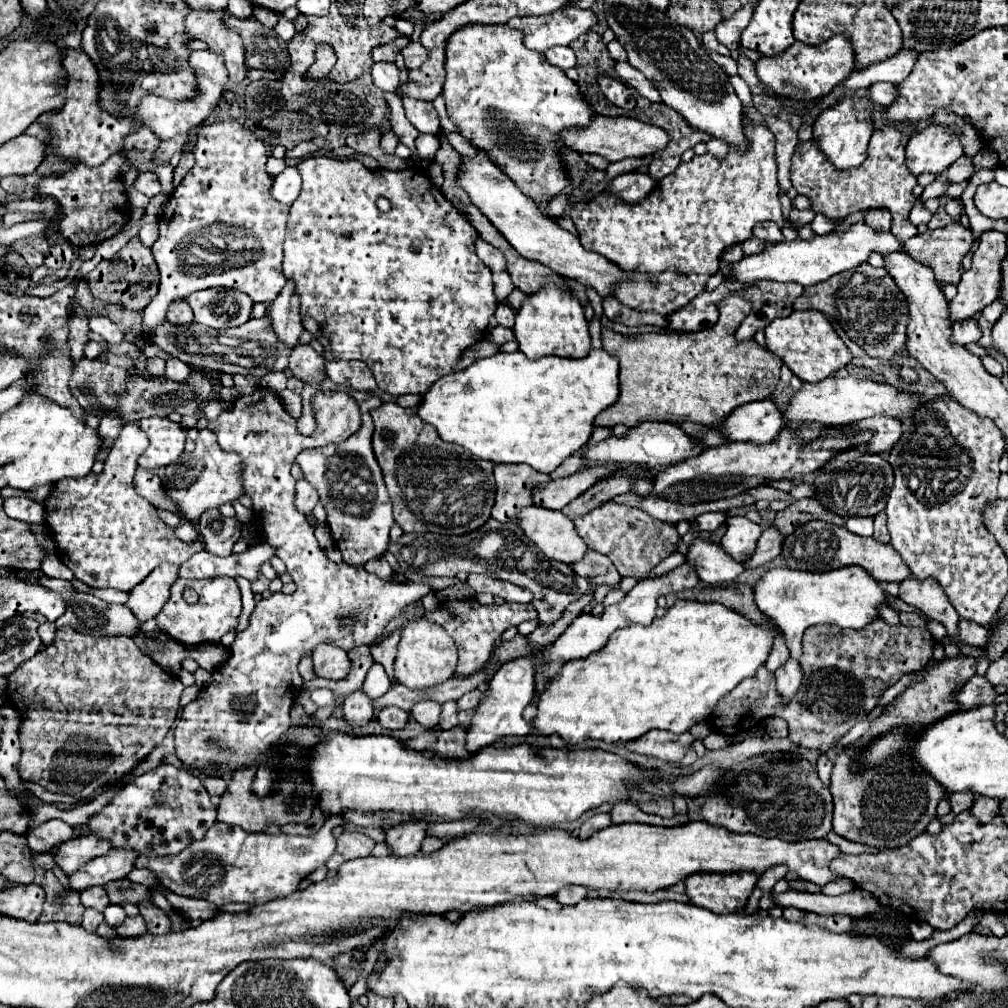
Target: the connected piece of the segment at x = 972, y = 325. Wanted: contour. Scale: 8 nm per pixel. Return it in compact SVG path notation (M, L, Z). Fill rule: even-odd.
M974 318L962 320L962 322L954 322L952 330L954 330L954 336L952 336L954 344L962 344L962 346L966 346L970 342L978 342L978 338L982 336L982 332L980 332L980 328L978 328Z

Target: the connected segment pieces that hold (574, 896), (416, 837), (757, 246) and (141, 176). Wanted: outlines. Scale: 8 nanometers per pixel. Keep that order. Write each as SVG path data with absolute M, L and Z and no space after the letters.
M566 886L556 894L556 898L560 904L578 904L582 898L586 898L586 892L588 890L584 890L582 886Z
M400 824L390 826L386 830L386 846L392 856L404 858L404 856L416 856L420 854L420 844L426 836L426 824Z
M750 238L750 240L744 240L744 242L740 244L740 248L742 248L742 252L744 252L746 256L752 256L752 254L762 252L762 248L766 248L766 242L762 242L762 240L758 240L758 238Z
M138 172L138 178L134 182L134 188L142 194L146 194L148 198L156 196L160 192L160 182L158 176L154 172Z

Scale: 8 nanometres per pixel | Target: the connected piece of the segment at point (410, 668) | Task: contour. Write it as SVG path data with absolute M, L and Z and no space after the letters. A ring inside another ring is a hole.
M420 618L408 622L406 628L402 630L402 638L398 642L398 656L394 660L394 678L396 682L404 684L410 690L434 688L454 676L456 660L458 660L456 646L454 640L448 636L448 632L440 624Z

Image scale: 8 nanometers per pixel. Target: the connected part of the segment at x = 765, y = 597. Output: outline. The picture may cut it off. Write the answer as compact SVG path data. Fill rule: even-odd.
M844 566L830 572L772 568L758 580L754 588L754 602L770 620L778 624L778 628L786 636L786 646L794 660L800 660L802 656L802 632L808 626L836 624L842 628L860 630L880 618L880 606L892 608L888 602L888 592L882 590L880 582L858 566Z

